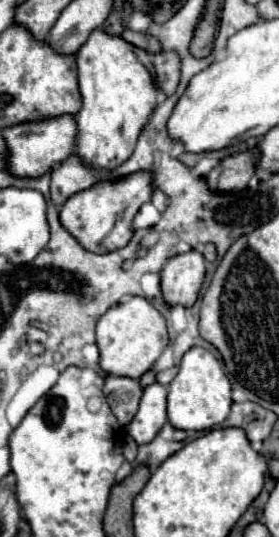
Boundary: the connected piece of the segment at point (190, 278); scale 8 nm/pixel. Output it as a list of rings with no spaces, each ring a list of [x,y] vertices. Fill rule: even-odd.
[[[194,250],[170,258],[160,272],[160,288],[166,304],[192,306],[200,294],[204,274],[204,256]]]

